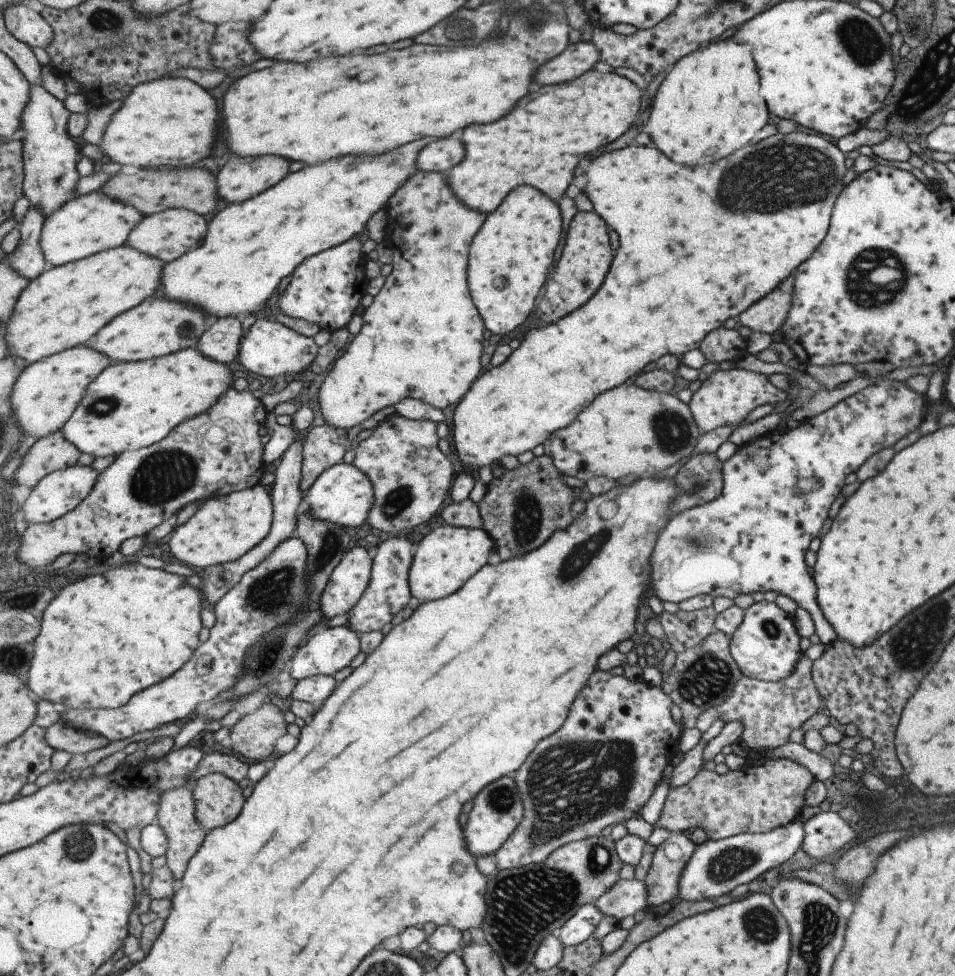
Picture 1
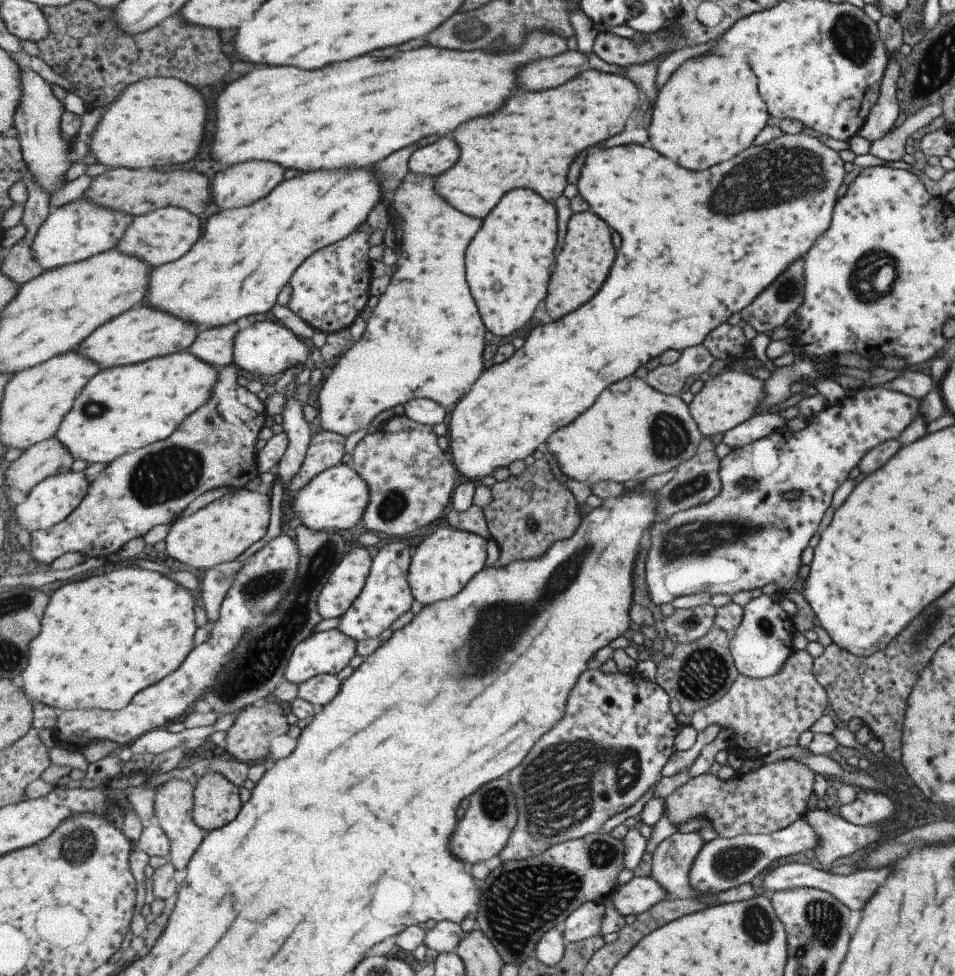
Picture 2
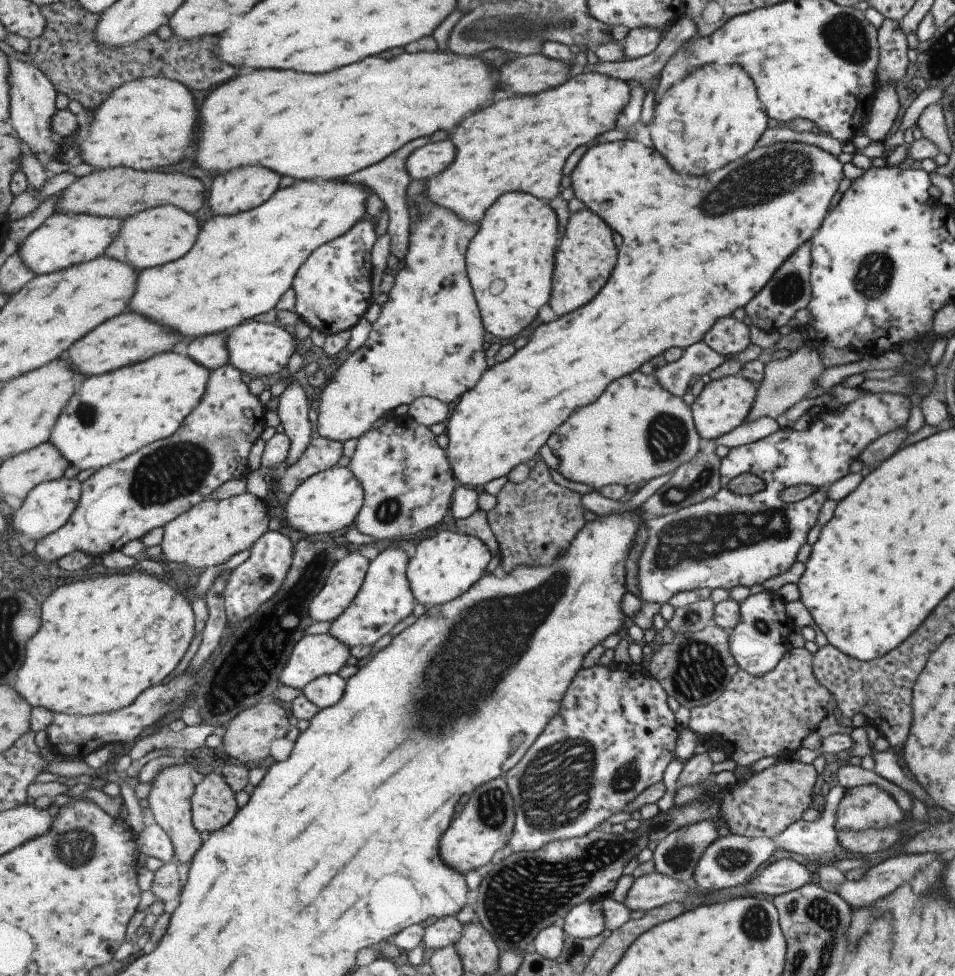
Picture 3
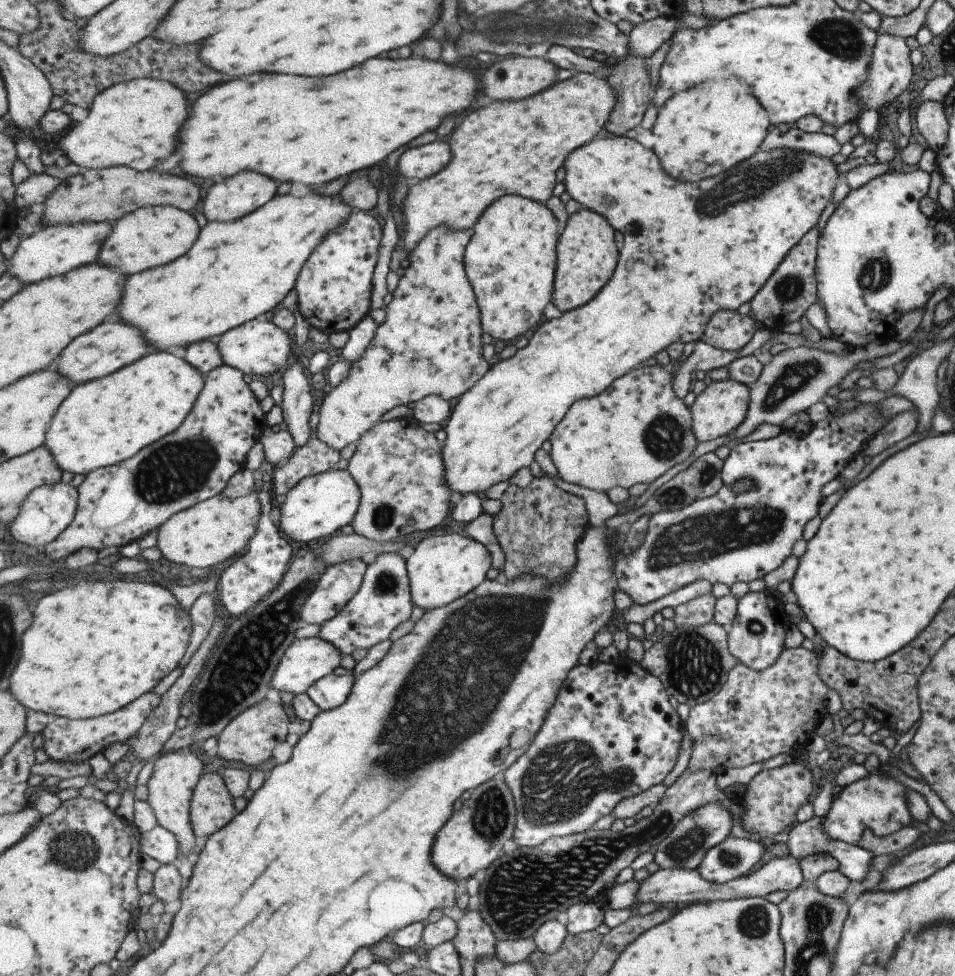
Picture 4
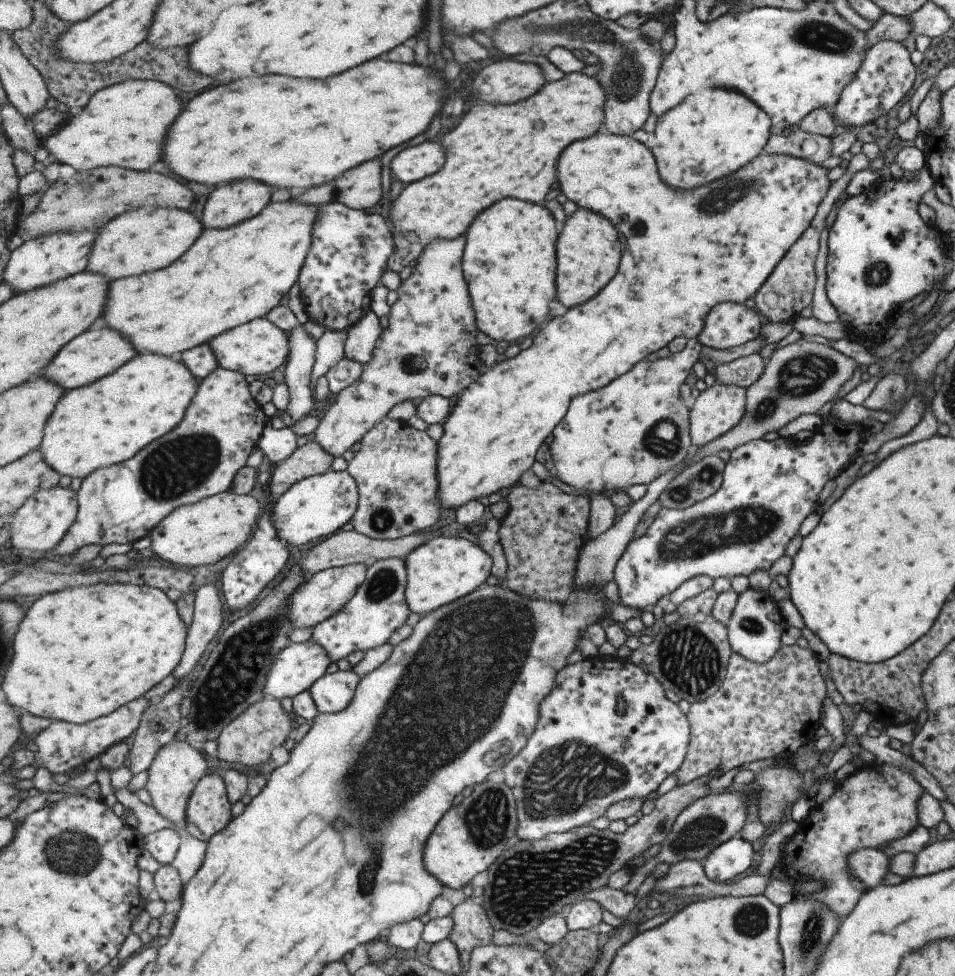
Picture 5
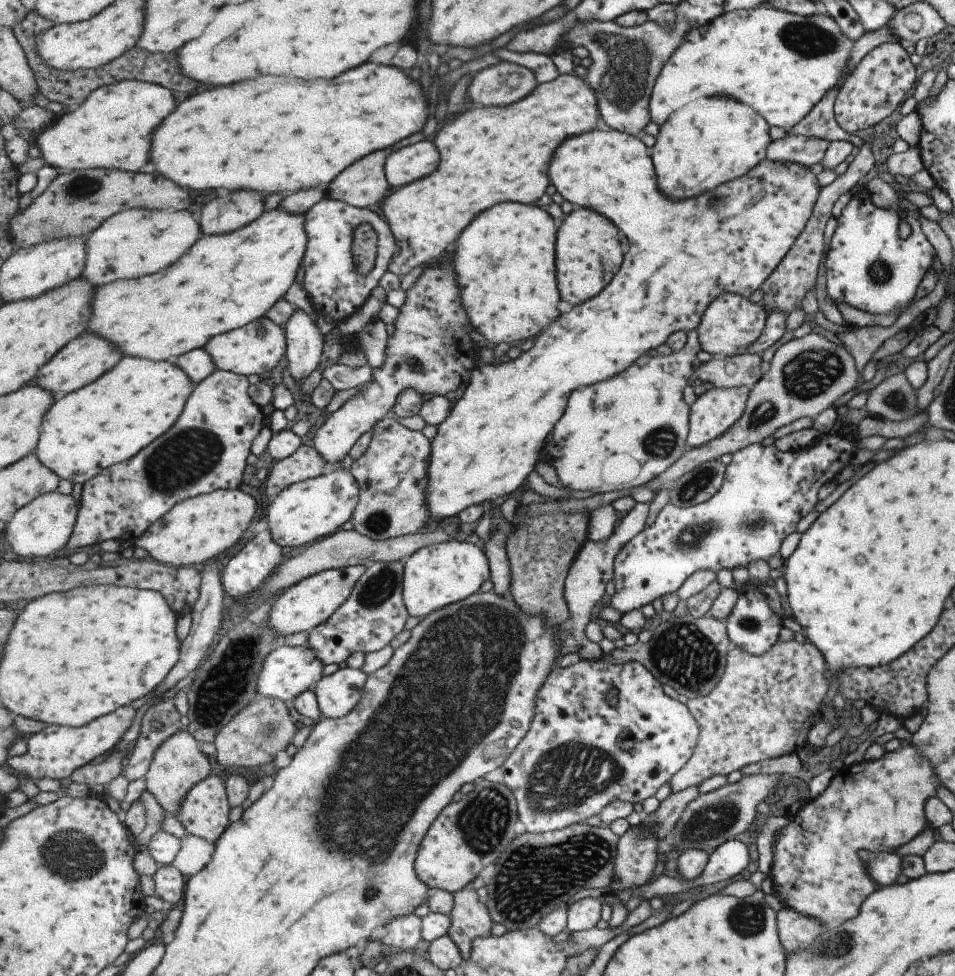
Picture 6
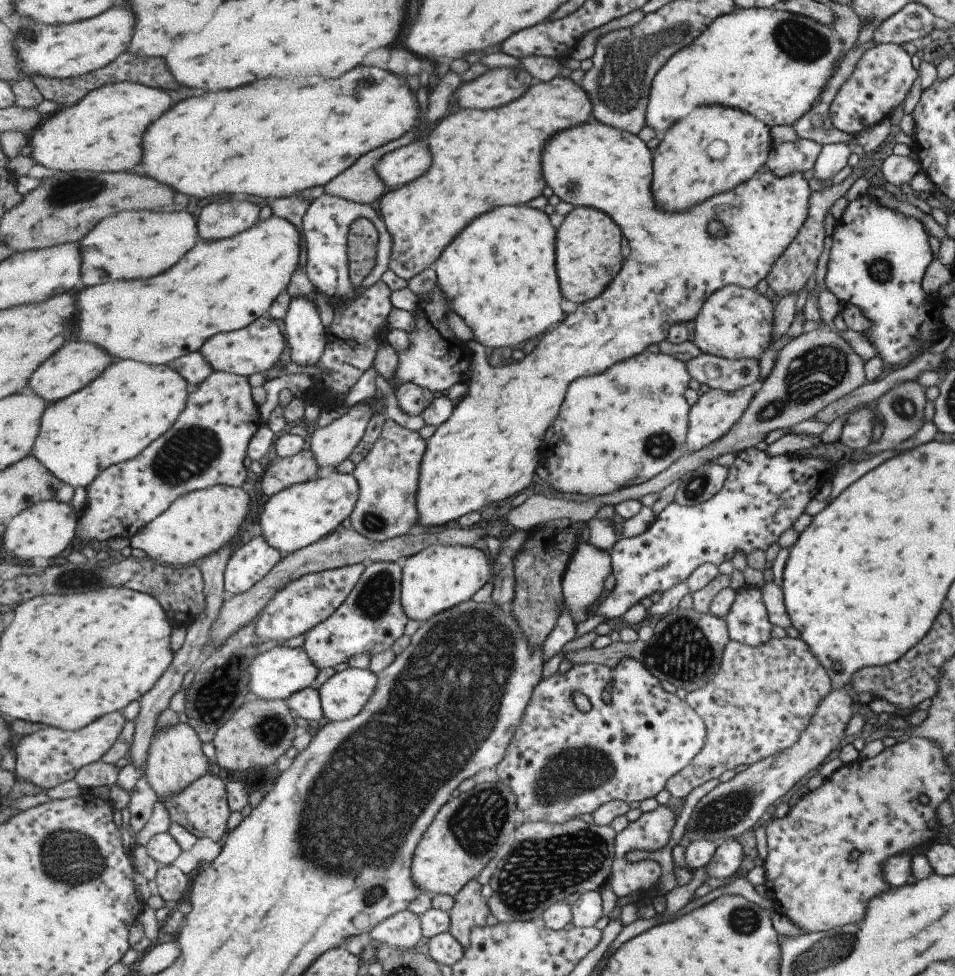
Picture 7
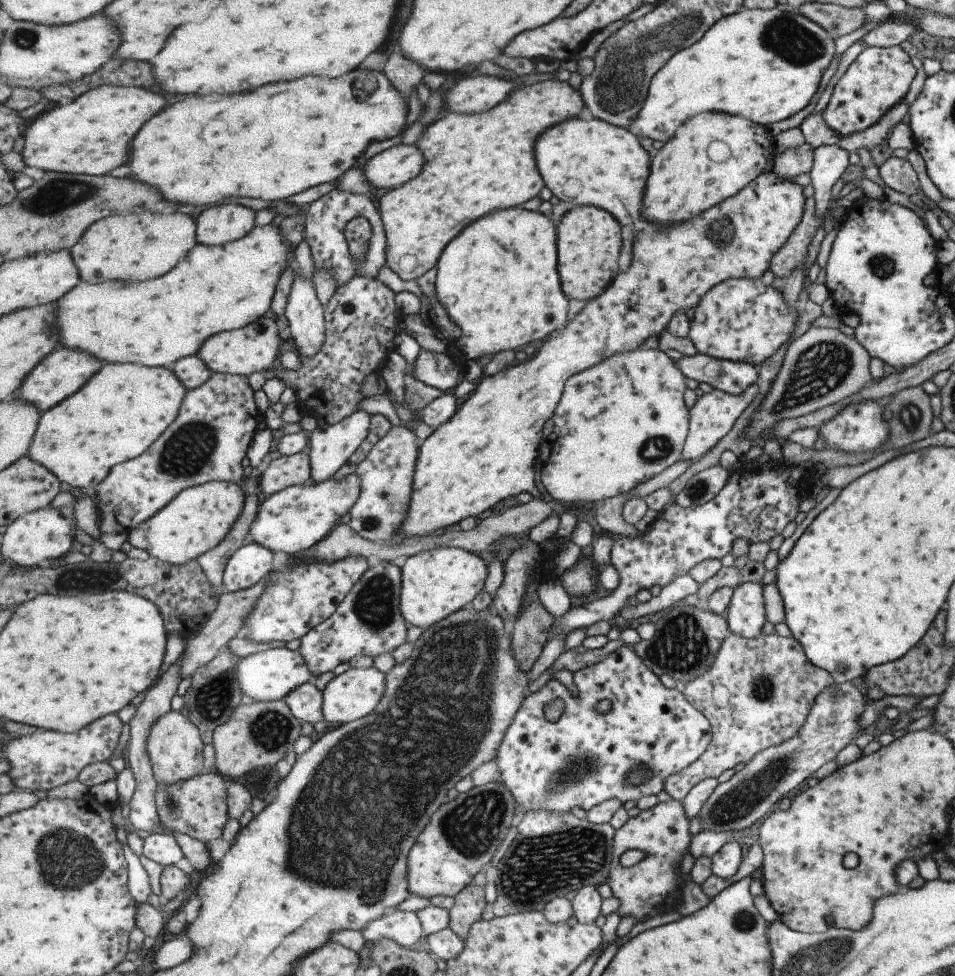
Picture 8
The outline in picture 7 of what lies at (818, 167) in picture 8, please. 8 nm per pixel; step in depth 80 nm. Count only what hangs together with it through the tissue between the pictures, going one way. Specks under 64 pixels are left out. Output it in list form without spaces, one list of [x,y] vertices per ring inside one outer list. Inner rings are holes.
[[[827,143],[822,145],[812,166],[815,178],[821,180],[824,189],[826,180],[837,174],[847,164],[847,157],[852,152],[847,143]]]

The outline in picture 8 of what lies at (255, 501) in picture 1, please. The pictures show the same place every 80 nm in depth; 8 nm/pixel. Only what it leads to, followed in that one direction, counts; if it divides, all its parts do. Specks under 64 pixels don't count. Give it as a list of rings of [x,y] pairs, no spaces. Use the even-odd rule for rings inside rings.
[[[213,481],[180,492],[162,511],[132,530],[128,542],[171,564],[193,562],[226,539],[246,506],[246,490],[229,481]]]

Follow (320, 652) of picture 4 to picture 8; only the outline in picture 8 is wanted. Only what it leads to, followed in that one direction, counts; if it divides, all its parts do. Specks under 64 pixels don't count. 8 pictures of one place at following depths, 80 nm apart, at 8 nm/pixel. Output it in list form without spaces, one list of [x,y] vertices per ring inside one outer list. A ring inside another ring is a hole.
[[[285,646],[268,649],[242,658],[238,664],[238,677],[246,700],[278,701],[296,688],[313,682],[315,676],[300,649],[289,650]]]

